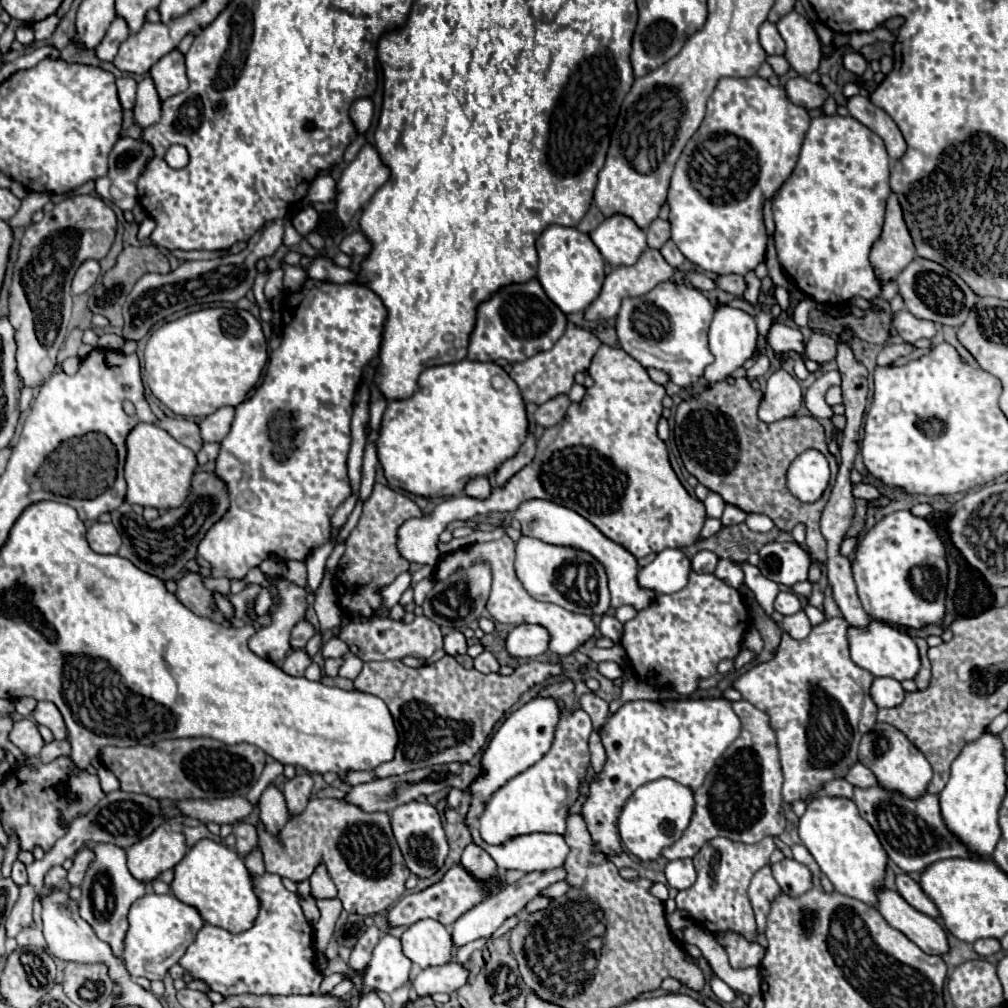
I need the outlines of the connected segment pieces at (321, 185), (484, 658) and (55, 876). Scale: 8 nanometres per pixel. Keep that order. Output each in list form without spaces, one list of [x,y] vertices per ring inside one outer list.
[[[318,176],[310,188],[308,194],[304,196],[306,204],[314,204],[314,202],[330,202],[336,198],[336,182],[332,176]]]
[[[482,652],[480,656],[476,656],[474,658],[474,668],[478,670],[478,672],[498,672],[498,668],[500,668],[500,664],[496,662],[496,658],[490,654],[490,652]]]
[[[54,866],[48,870],[48,874],[44,878],[44,886],[58,886],[64,878],[66,878],[66,870],[62,866]]]

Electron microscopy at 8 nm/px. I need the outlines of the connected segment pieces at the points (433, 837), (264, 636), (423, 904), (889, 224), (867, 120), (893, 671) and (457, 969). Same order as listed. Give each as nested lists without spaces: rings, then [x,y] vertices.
[[[418,800],[400,804],[390,812],[390,824],[392,824],[394,838],[404,854],[406,866],[410,868],[412,874],[416,874],[418,878],[426,878],[432,876],[438,868],[442,868],[448,854],[448,842],[444,836],[440,814],[432,804],[418,802]]]
[[[278,578],[276,590],[278,596],[272,600],[276,610],[270,612],[270,624],[262,626],[248,640],[248,646],[254,650],[254,654],[272,662],[286,658],[290,652],[290,632],[300,620],[306,618],[308,610],[306,590],[302,586],[296,586],[286,578]]]
[[[452,864],[440,882],[436,882],[420,892],[408,892],[404,898],[400,898],[398,904],[392,910],[388,910],[390,926],[410,926],[422,918],[434,918],[444,926],[454,924],[466,910],[470,910],[478,902],[490,898],[492,894],[496,894],[498,884],[500,884],[498,878],[482,882],[482,880],[474,878],[462,864]]]
[[[890,194],[888,204],[886,204],[886,218],[884,218],[882,234],[870,250],[870,262],[874,266],[876,278],[880,282],[896,280],[896,276],[914,258],[916,258],[916,250],[914,250],[910,232],[906,230],[902,208],[898,206],[896,196]]]
[[[852,96],[846,102],[846,108],[850,116],[854,116],[858,122],[868,126],[872,132],[876,132],[888,150],[890,158],[900,158],[906,150],[906,142],[902,138],[902,132],[898,130],[896,122],[880,108],[876,108],[868,98],[864,96]]]
[[[870,620],[866,628],[854,628],[848,626],[848,644],[850,644],[850,656],[852,660],[872,672],[874,676],[888,676],[894,680],[912,680],[914,674],[920,668],[920,658],[918,658],[918,646],[914,638],[908,632],[898,630],[896,626],[890,626],[886,622]]]
[[[454,958],[442,966],[430,966],[426,970],[420,970],[412,980],[412,986],[420,996],[432,996],[436,992],[452,994],[462,988],[466,980],[468,968]]]

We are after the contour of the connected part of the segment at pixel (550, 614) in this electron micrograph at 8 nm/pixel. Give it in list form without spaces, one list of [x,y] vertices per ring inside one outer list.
[[[502,536],[500,540],[492,540],[492,542],[482,542],[482,544],[470,544],[466,548],[460,548],[456,552],[450,552],[446,556],[440,558],[440,562],[434,568],[434,580],[446,580],[450,574],[470,568],[478,562],[486,562],[492,570],[492,590],[490,590],[490,598],[488,598],[488,612],[494,620],[498,622],[506,622],[506,624],[538,624],[544,626],[550,634],[550,644],[548,648],[560,656],[564,654],[572,654],[584,640],[588,640],[596,626],[592,616],[588,614],[576,614],[570,610],[564,610],[556,604],[550,602],[538,602],[534,600],[522,586],[522,582],[518,582],[516,574],[514,574],[514,542],[510,536]]]

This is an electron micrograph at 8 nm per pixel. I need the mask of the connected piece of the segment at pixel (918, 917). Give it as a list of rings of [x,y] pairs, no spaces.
[[[878,888],[876,898],[878,912],[884,916],[884,920],[896,930],[904,932],[914,944],[926,950],[926,954],[942,956],[944,952],[948,952],[946,932],[934,918],[912,908],[898,892],[890,888]]]

